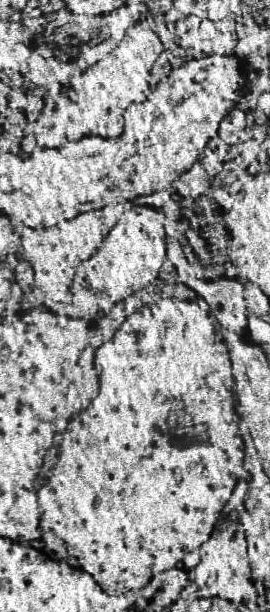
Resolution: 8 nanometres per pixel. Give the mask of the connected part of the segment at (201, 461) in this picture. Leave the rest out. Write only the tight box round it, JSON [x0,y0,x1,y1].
[38,296,248,596]

